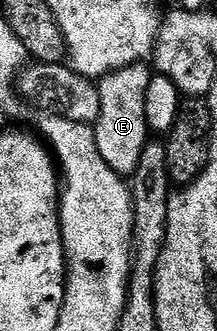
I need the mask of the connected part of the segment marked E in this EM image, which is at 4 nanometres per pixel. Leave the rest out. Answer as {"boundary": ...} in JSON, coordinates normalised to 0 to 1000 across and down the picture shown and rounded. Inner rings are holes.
{"boundary":[[[650,187],[581,199],[562,211],[525,211],[507,224],[465,230],[452,245],[461,341],[433,378],[433,396],[442,396],[433,432],[452,441],[452,465],[470,465],[488,502],[507,502],[507,514],[525,514],[576,538],[604,535],[636,502],[636,477],[654,471],[664,438],[691,420],[691,390],[673,369],[673,272],[691,260],[705,227],[705,208],[677,190]]]}

